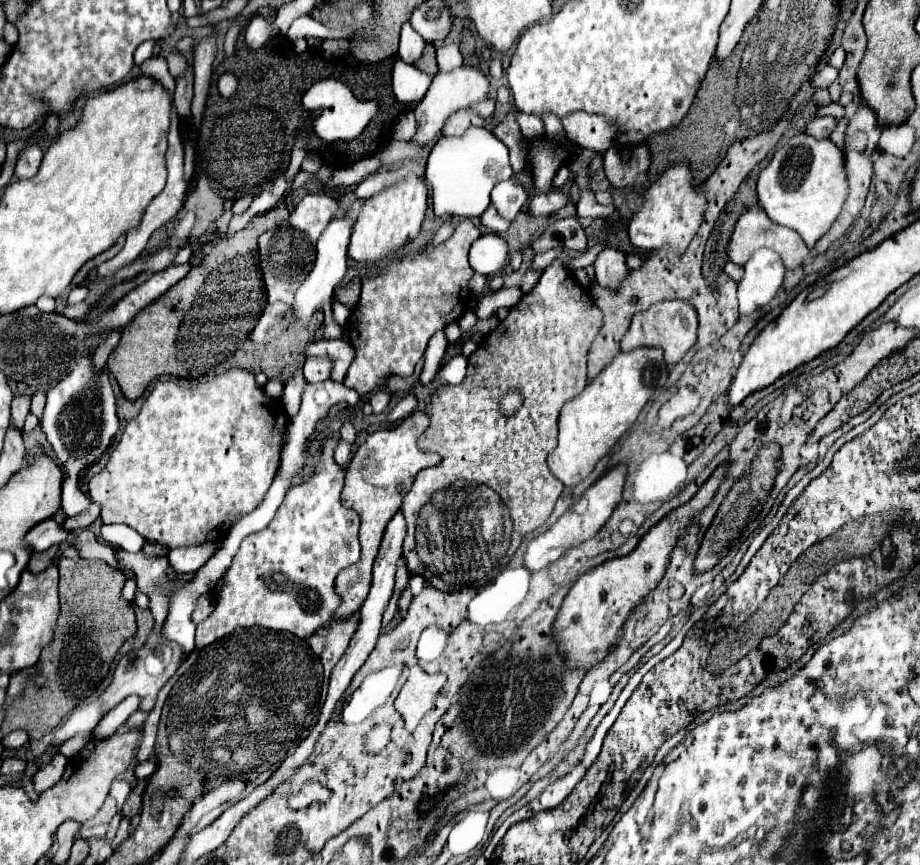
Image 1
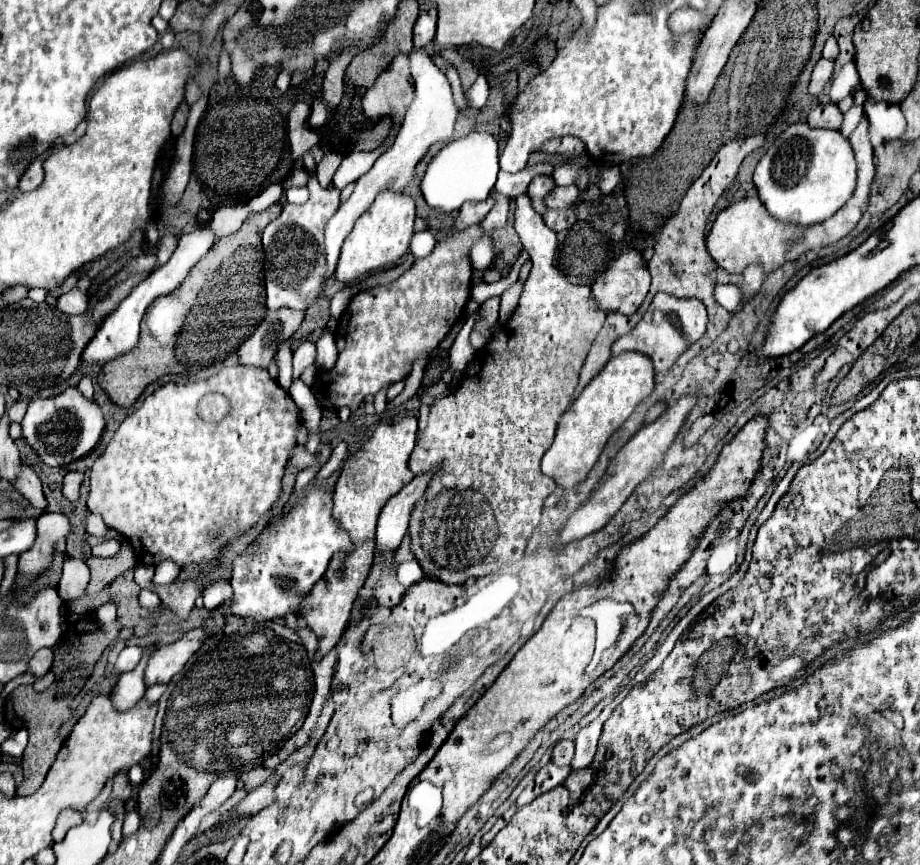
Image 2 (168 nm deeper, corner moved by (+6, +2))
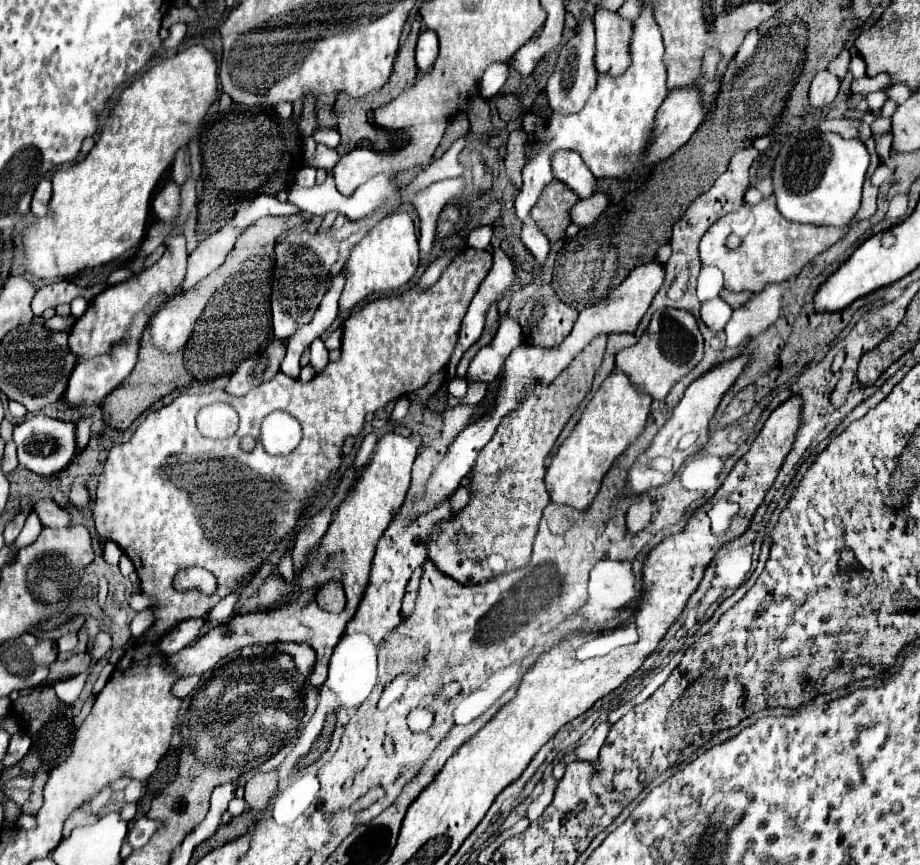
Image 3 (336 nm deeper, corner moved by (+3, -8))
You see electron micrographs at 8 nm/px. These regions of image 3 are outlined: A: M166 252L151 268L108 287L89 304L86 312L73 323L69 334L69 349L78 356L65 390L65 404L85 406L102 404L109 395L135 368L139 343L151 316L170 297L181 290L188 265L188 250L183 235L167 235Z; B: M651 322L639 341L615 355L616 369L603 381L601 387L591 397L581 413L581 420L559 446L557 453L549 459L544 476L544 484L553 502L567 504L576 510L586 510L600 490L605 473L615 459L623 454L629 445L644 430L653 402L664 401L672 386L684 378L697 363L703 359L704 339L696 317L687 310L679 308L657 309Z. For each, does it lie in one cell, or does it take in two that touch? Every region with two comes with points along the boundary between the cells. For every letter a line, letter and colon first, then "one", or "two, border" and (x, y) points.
A: two, border (169, 297), (164, 292), (157, 292), (130, 320), (124, 335), (107, 352), (78, 362)
B: two, border (616, 369), (623, 371), (653, 401)

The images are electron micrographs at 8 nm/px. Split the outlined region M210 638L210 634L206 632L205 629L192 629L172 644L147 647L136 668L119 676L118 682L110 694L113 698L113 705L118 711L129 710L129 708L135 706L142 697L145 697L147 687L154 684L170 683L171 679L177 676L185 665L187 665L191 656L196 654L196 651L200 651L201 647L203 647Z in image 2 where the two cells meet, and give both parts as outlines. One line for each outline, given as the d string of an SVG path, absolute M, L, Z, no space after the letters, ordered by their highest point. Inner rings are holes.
M192 629L172 644L157 645L156 651L145 667L146 686L170 683L171 679L187 665L191 656L196 654L196 651L200 651L210 638L210 634L205 629Z
M156 646L147 647L136 668L119 676L118 682L110 694L113 698L113 705L118 711L129 710L142 697L145 697L147 686L144 682L144 671L151 655L155 651Z

